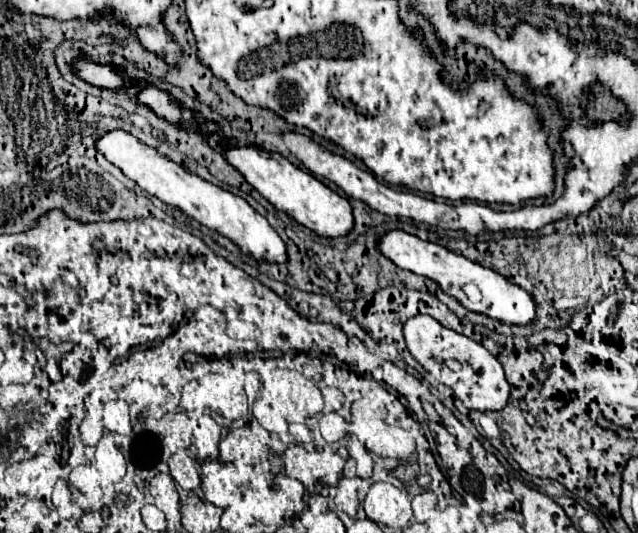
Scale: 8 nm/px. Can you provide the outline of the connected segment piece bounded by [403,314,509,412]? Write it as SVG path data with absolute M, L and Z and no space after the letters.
M427 314L413 316L403 326L405 342L413 358L441 384L453 388L455 396L465 404L469 410L501 410L509 400L509 382L503 374L499 360L479 342L457 334L441 326L435 318Z

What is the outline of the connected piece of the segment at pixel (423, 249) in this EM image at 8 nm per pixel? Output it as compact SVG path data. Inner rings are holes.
M389 230L387 234L383 234L379 238L377 250L385 258L395 262L399 268L411 270L415 274L421 274L421 276L435 280L445 294L455 296L467 310L481 312L481 314L487 314L491 318L499 318L507 324L527 324L527 322L535 320L535 304L533 304L533 298L531 298L529 292L511 284L501 274L497 274L489 268L483 268L481 264L471 262L465 256L453 254L439 244L421 240L421 238L417 238L417 236L413 236L405 230ZM471 290L479 290L481 296L471 298Z

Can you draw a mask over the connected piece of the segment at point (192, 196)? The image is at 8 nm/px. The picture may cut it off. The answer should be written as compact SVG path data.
M109 130L95 142L95 146L111 164L121 168L127 178L137 182L151 196L157 196L165 204L183 210L187 216L195 218L197 222L205 224L207 228L217 230L219 234L231 238L233 242L237 242L243 248L243 252L255 256L257 260L269 260L269 262L285 262L287 260L285 244L279 238L279 234L243 198L203 180L197 174L191 174L183 164L177 164L169 156L161 154L157 148L147 146L145 142L135 138L131 132Z

